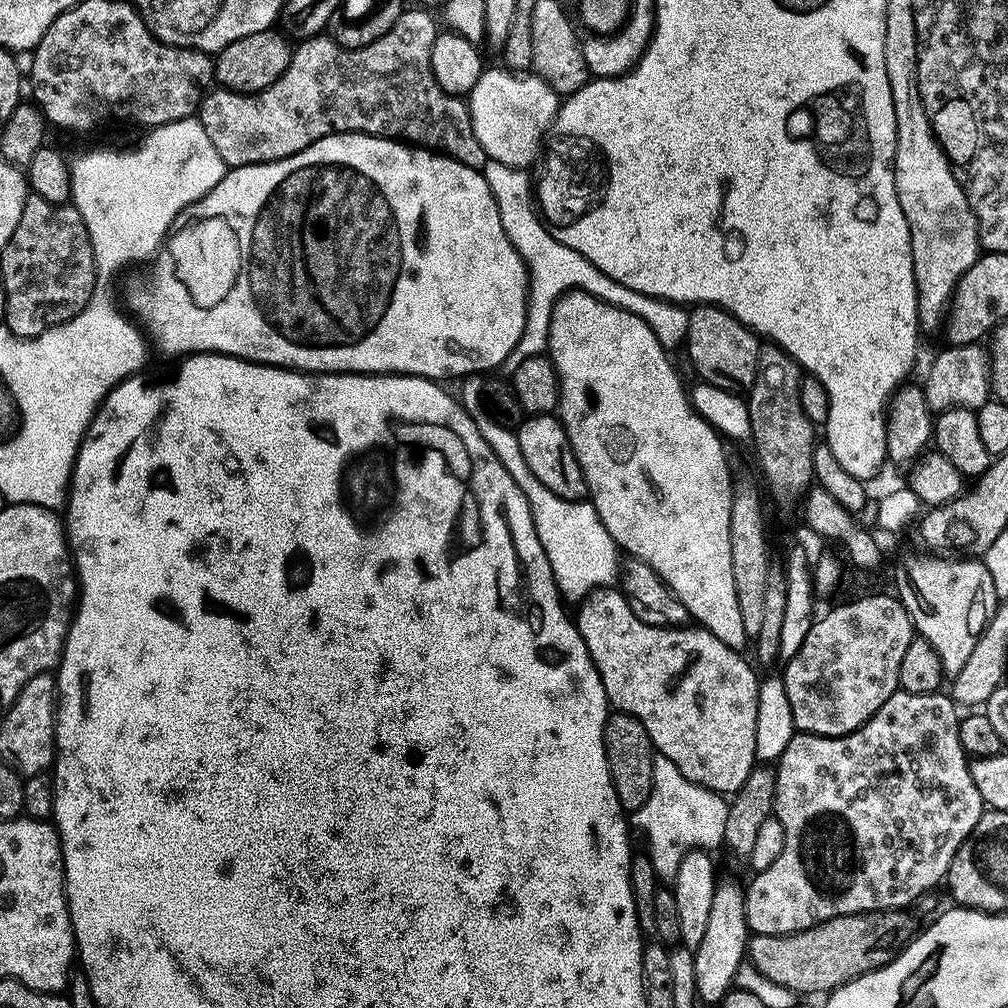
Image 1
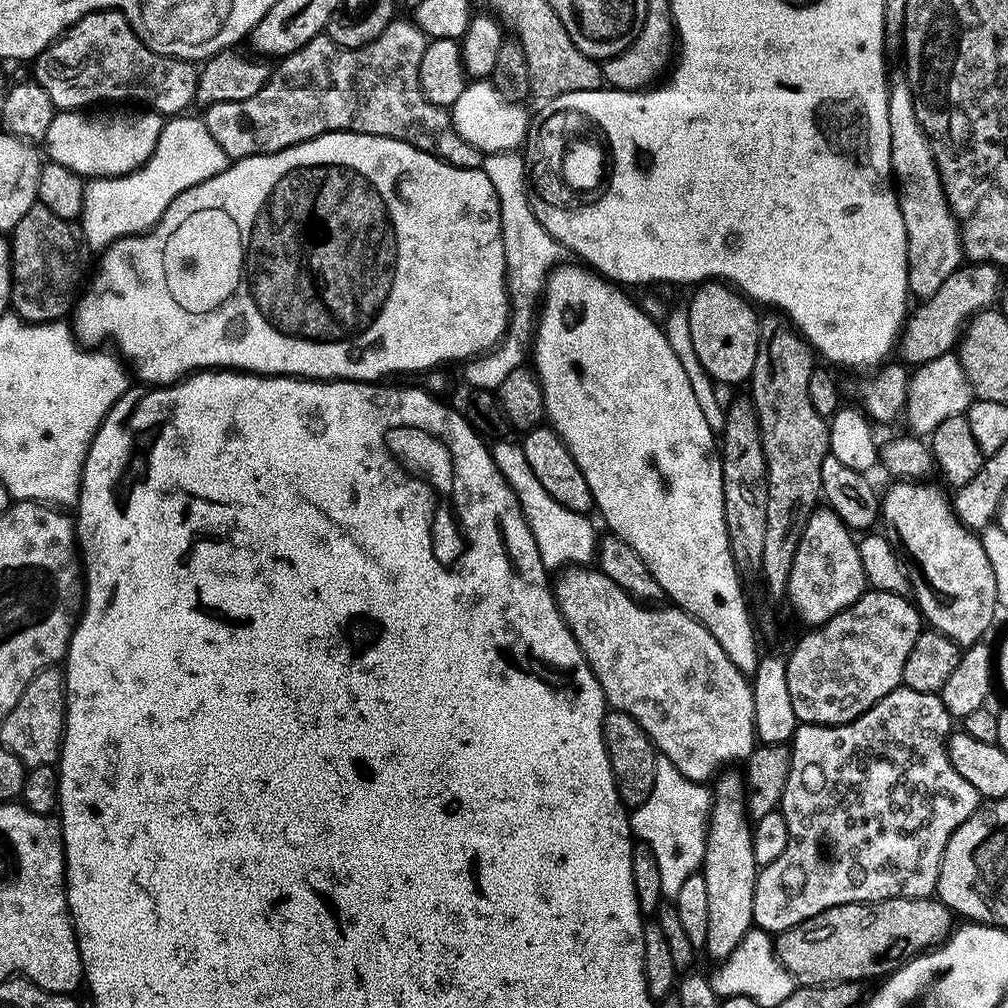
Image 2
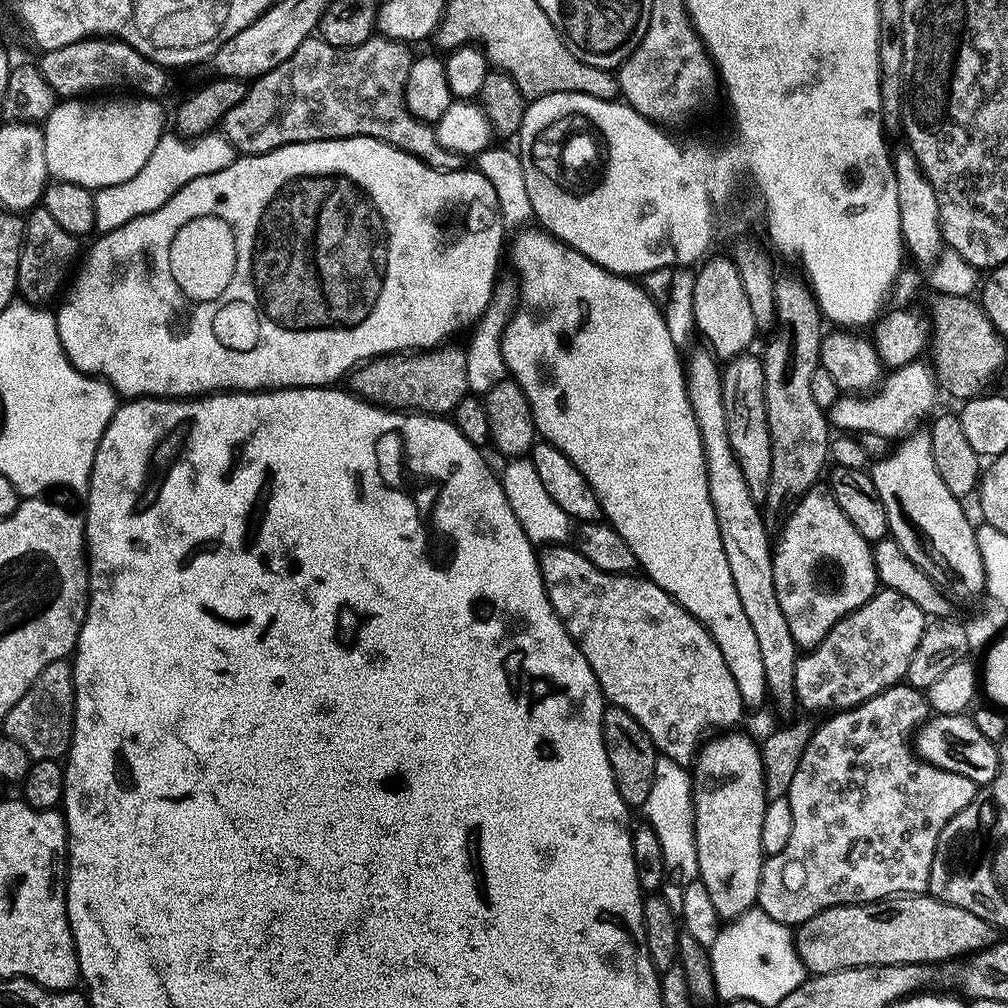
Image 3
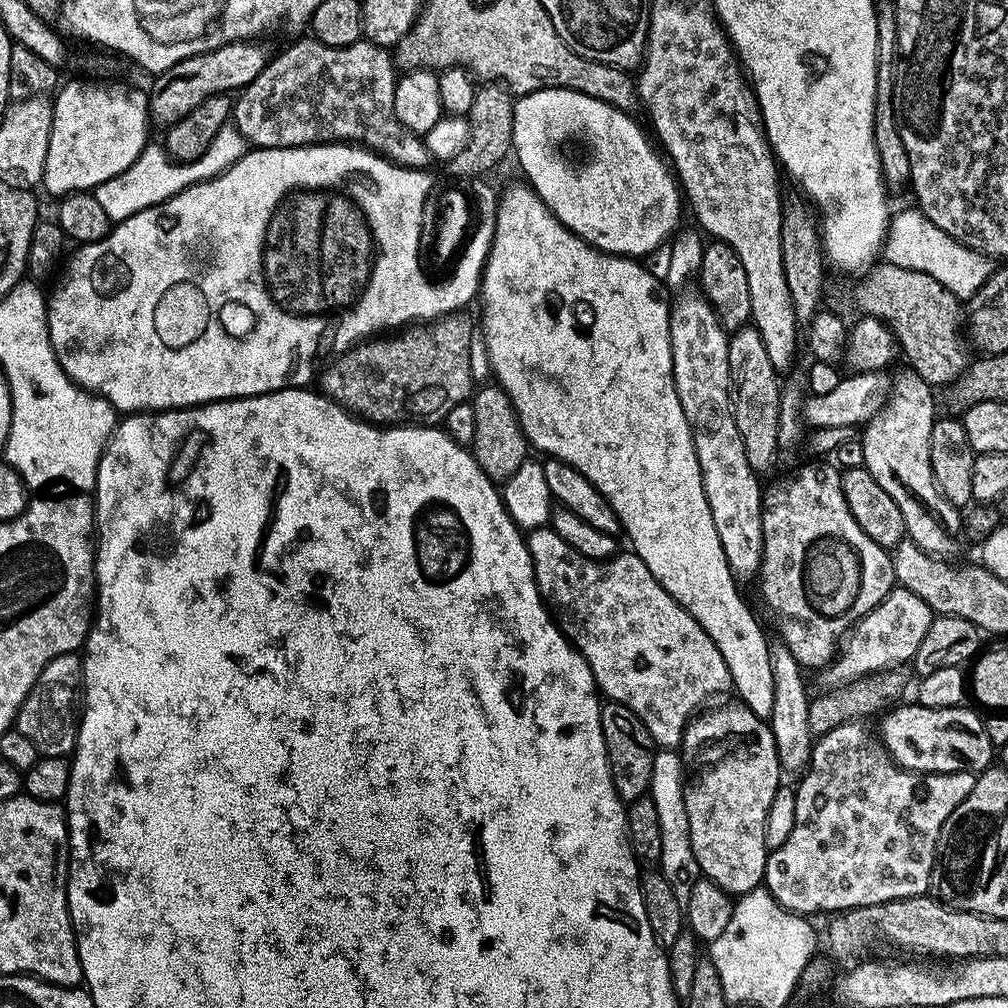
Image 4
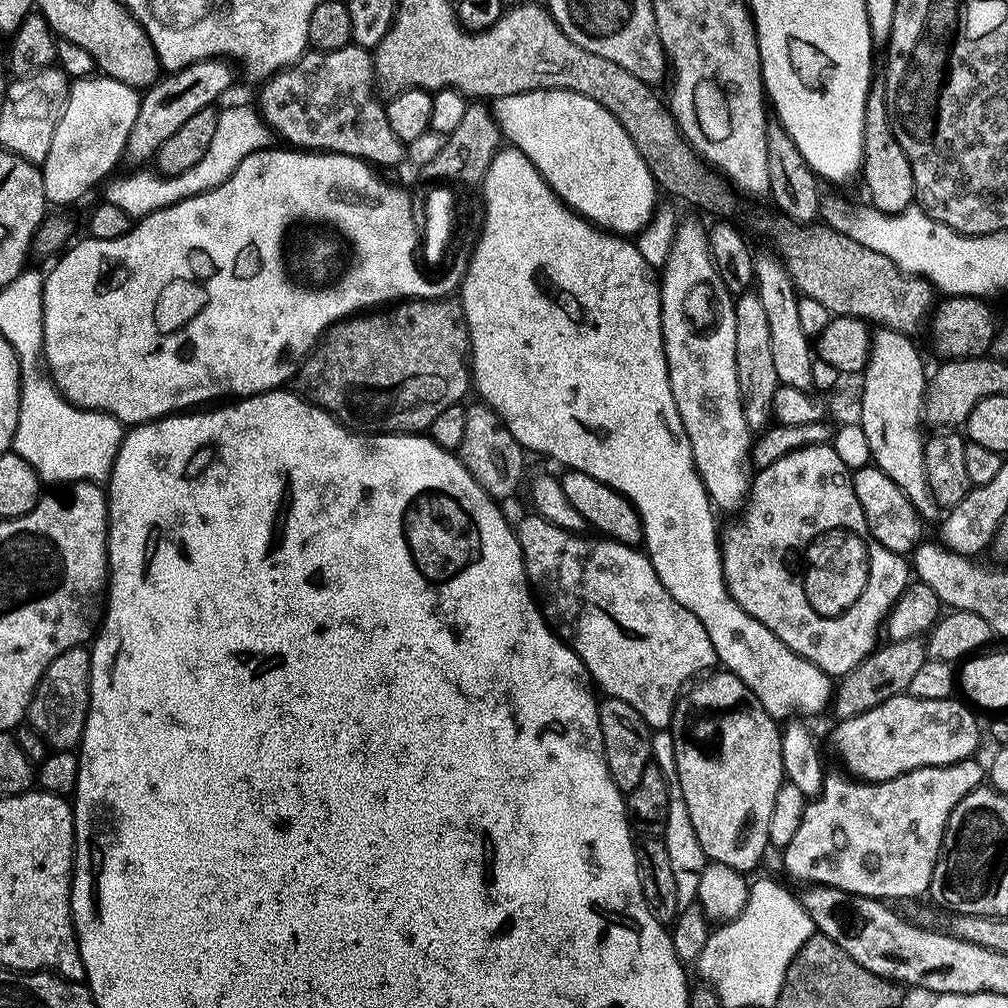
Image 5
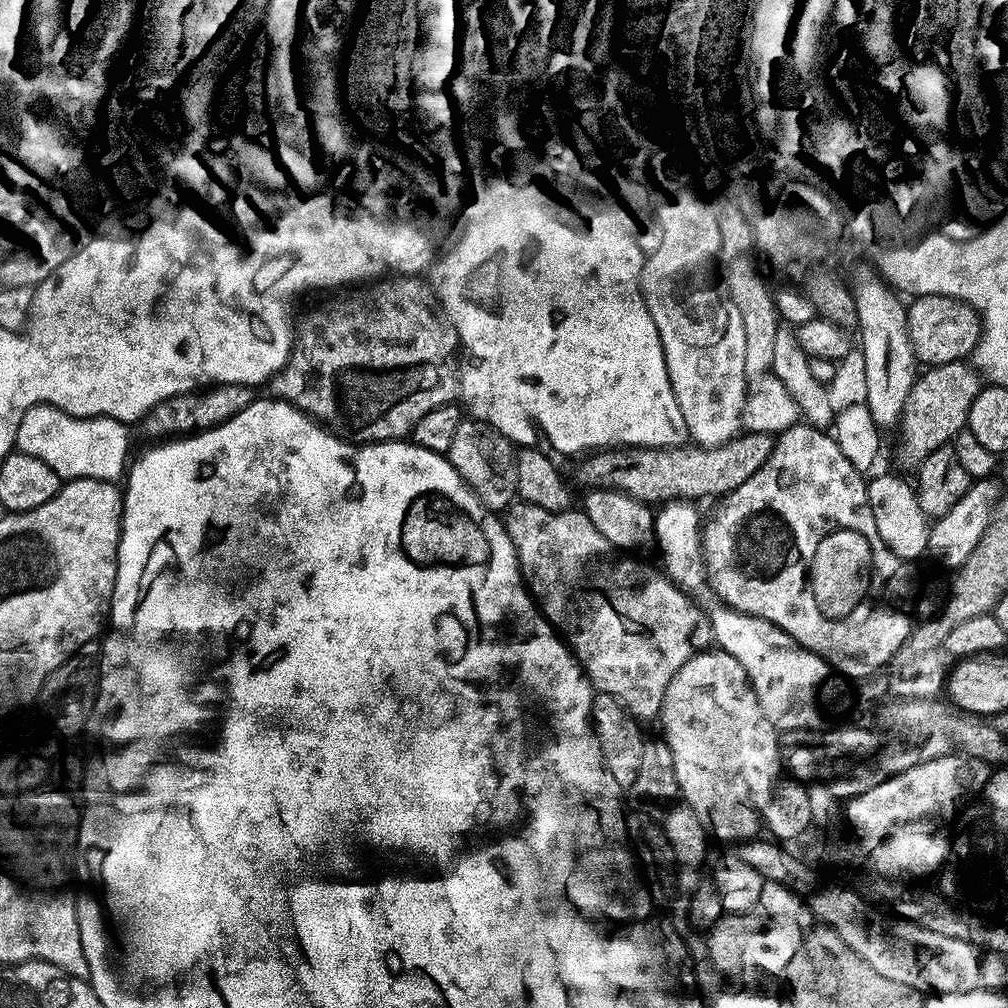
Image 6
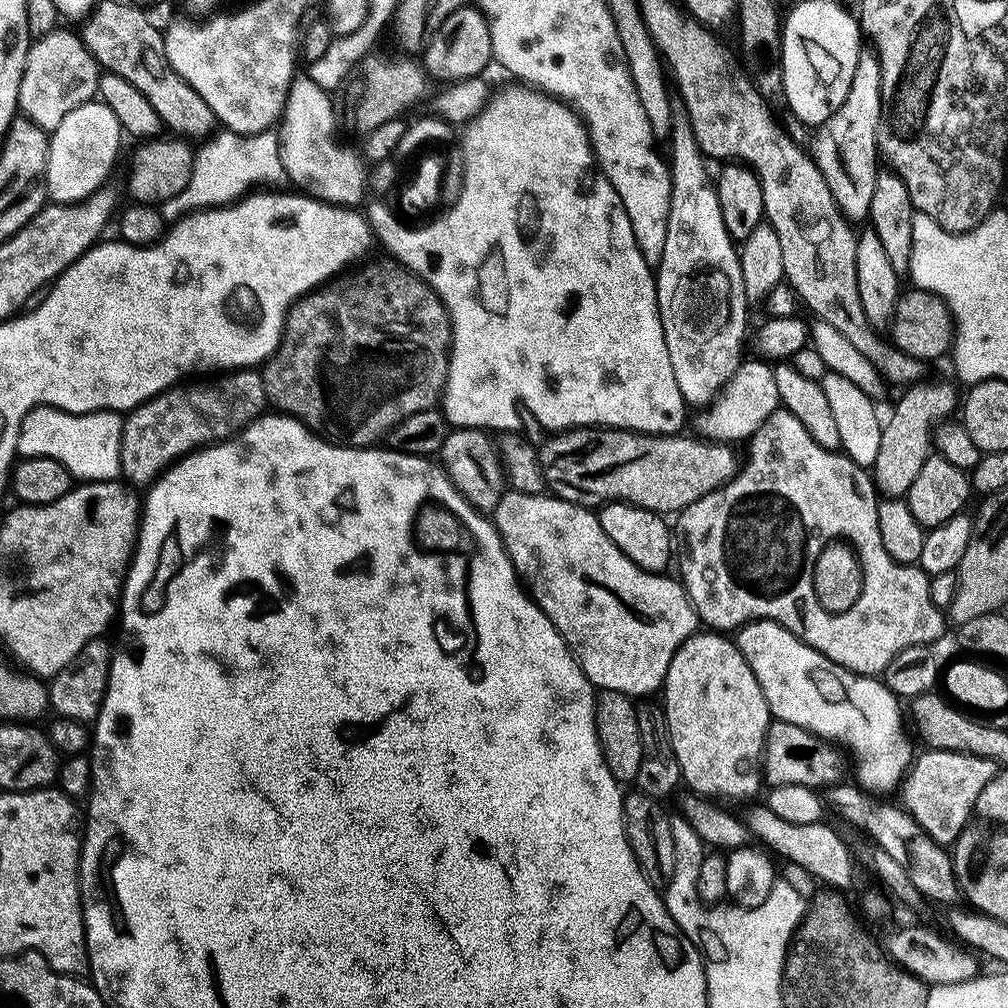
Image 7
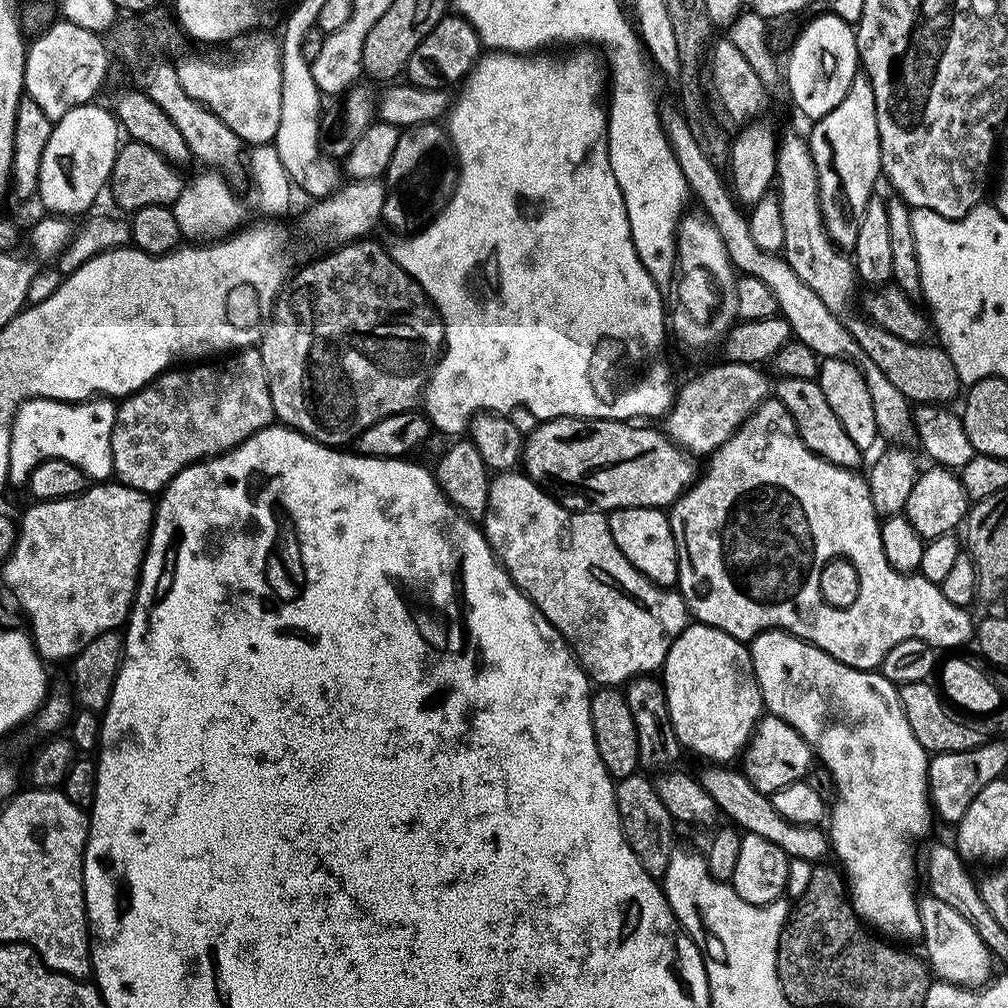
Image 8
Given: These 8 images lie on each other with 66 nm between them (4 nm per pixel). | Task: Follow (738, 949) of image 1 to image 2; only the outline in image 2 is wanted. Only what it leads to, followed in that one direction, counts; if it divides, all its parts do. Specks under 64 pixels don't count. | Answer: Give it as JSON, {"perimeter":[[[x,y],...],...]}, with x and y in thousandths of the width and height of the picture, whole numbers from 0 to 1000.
{"perimeter":[[[718,768],[709,775],[706,813],[702,819],[702,832],[697,842],[696,868],[704,886],[704,927],[701,947],[717,954],[747,924],[748,883],[752,862],[748,849],[747,814],[743,811],[740,793],[740,774],[737,769]]]}

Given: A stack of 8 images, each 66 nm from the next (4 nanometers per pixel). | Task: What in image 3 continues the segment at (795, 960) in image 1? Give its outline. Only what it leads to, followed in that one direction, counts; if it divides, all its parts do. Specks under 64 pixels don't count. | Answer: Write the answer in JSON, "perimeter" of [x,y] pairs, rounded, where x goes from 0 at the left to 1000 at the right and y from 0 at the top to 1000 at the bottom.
{"perimeter":[[[914,887],[912,889],[894,889],[884,893],[870,893],[867,897],[839,897],[835,901],[824,901],[808,911],[804,915],[796,918],[792,925],[792,939],[794,941],[794,953],[797,954],[799,961],[806,968],[818,968],[827,966],[831,962],[843,962],[844,960],[878,960],[879,958],[891,958],[892,956],[924,956],[934,958],[939,952],[948,952],[951,948],[955,950],[963,949],[965,946],[971,946],[987,938],[990,933],[989,922],[984,920],[982,915],[970,911],[970,907],[962,907],[962,903],[954,903],[950,899],[942,899],[938,895],[929,892],[924,887]]]}

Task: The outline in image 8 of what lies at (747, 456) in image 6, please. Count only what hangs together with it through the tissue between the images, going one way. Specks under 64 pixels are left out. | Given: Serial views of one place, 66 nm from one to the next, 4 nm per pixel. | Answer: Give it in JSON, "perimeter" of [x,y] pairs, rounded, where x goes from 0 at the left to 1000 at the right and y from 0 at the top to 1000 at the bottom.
{"perimeter":[[[558,415],[557,417],[541,417],[531,422],[533,425],[523,430],[520,438],[520,454],[518,457],[519,467],[527,476],[536,481],[541,486],[547,486],[549,489],[557,490],[561,488],[563,492],[576,492],[579,496],[584,496],[588,505],[594,506],[600,510],[606,510],[613,506],[622,504],[654,504],[656,506],[666,505],[667,501],[683,487],[685,481],[691,475],[692,468],[688,461],[688,453],[684,452],[680,445],[673,443],[663,436],[658,428],[655,429],[651,423],[632,423],[627,419],[617,417],[570,417],[569,415]]]}

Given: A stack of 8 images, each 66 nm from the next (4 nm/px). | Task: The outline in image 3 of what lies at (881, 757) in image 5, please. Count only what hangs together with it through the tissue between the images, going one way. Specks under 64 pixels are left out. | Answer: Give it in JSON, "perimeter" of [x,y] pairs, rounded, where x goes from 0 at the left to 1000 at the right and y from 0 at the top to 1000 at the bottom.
{"perimeter":[[[926,709],[912,723],[913,742],[911,749],[918,758],[938,764],[942,768],[950,768],[954,772],[962,772],[969,780],[979,780],[990,772],[992,767],[992,744],[970,724],[967,713],[963,709],[930,710]]]}

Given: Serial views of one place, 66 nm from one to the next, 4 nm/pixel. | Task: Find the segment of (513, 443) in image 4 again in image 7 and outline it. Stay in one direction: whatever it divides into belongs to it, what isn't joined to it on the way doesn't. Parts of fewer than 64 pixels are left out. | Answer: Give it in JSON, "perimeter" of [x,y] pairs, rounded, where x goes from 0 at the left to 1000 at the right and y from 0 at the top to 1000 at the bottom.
{"perimeter":[[[454,425],[445,428],[435,453],[436,463],[439,464],[454,490],[458,490],[458,494],[462,494],[466,502],[481,510],[491,509],[494,498],[502,487],[500,460],[493,448],[493,438],[483,428],[474,425]]]}

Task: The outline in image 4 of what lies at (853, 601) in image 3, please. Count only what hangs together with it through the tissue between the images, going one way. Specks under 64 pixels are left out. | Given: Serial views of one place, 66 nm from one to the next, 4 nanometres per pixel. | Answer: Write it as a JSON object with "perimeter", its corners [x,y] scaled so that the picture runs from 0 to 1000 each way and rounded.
{"perimeter":[[[813,458],[811,464],[798,464],[791,470],[790,476],[782,481],[761,485],[758,494],[758,557],[754,562],[752,576],[754,587],[758,590],[758,599],[766,606],[770,614],[773,634],[788,649],[788,653],[799,665],[820,664],[829,654],[831,640],[837,634],[843,619],[837,613],[822,613],[813,610],[802,595],[798,586],[798,556],[795,555],[803,544],[822,534],[835,536],[848,544],[856,553],[857,582],[851,599],[854,604],[870,603],[874,597],[874,588],[869,588],[869,567],[865,563],[878,563],[874,544],[862,534],[847,518],[843,502],[839,502],[839,490],[835,490],[835,468],[832,463],[824,464],[821,458]]]}

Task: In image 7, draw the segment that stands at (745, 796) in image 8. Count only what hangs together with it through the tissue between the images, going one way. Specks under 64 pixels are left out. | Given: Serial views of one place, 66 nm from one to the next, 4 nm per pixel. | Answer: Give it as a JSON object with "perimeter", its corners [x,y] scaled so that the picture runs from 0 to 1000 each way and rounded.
{"perimeter":[[[761,800],[744,803],[740,816],[747,830],[751,834],[755,833],[753,836],[763,846],[769,847],[771,850],[774,848],[776,852],[791,857],[796,864],[803,865],[808,872],[813,873],[818,868],[841,881],[848,877],[849,853],[841,846],[840,837],[827,822],[820,818],[821,816],[814,815],[808,819],[788,819],[784,815],[772,812],[772,808],[765,806]]]}

